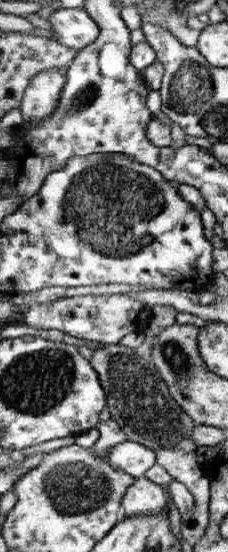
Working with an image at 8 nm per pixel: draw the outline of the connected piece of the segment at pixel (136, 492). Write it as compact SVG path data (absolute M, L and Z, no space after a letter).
M145 476L136 478L124 500L124 516L161 514L168 508L168 496L162 486L150 482Z

